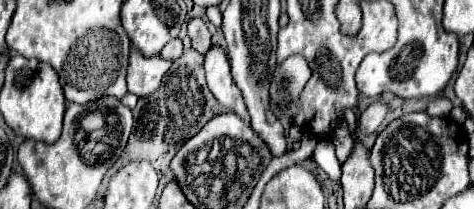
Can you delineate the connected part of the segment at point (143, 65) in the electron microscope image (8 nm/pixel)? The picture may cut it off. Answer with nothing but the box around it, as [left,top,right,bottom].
[127,50,173,98]

